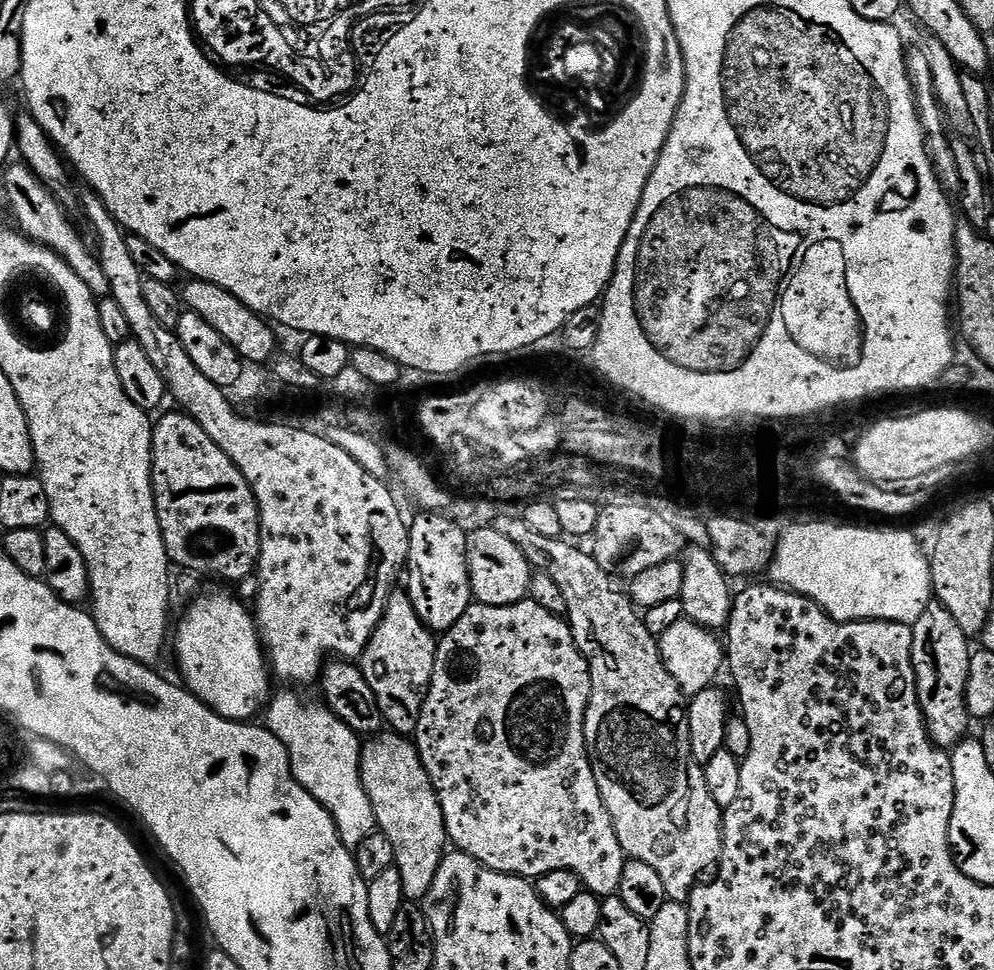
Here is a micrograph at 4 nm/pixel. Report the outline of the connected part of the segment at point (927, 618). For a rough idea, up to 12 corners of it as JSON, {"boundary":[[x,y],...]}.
{"boundary":[[937,600],[911,625],[932,741],[967,737],[972,646]]}

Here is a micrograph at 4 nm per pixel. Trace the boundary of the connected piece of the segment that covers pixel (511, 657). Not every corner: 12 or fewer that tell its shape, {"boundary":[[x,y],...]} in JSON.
{"boundary":[[531,598],[439,637],[414,743],[459,851],[620,891],[588,663]]}

